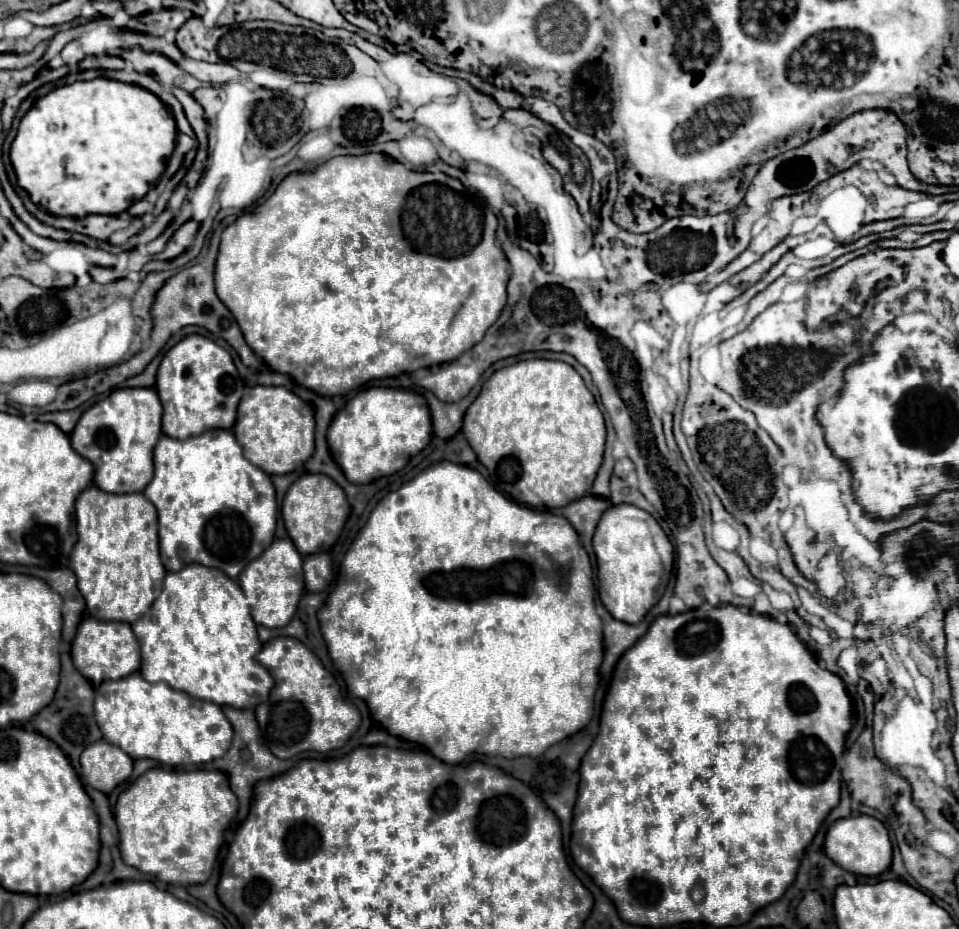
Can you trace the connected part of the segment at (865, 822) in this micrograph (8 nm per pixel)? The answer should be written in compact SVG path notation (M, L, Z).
M854 814L848 818L836 820L826 832L824 852L840 868L860 876L878 876L884 870L888 870L892 862L892 844L890 844L886 826L880 820L864 814Z

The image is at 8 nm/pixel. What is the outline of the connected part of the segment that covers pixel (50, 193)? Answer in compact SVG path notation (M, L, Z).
M94 78L88 82L74 82L68 86L60 86L52 92L48 92L44 98L40 98L20 120L16 140L12 142L10 160L16 170L18 184L30 194L30 200L54 216L84 218L88 214L122 214L136 200L140 200L152 188L152 184L156 184L156 180L162 176L162 172L166 168L166 160L172 156L176 134L178 134L178 130L176 130L174 116L170 114L170 108L156 94L152 94L150 90L142 90L142 86L136 86L136 84L126 84L126 82L108 80L108 78Z

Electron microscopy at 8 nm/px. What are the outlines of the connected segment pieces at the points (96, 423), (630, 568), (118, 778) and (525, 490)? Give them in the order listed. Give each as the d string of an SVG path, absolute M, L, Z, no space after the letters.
M120 388L88 408L70 434L74 450L96 468L94 484L104 492L142 492L152 480L152 450L162 436L162 404L154 388Z
M632 504L610 506L594 534L594 554L598 566L598 594L606 610L620 622L638 624L660 600L674 566L674 546L660 524Z
M98 740L94 746L86 746L80 756L80 764L84 782L108 794L132 774L134 760L118 746Z
M544 358L524 360L494 372L490 380L484 382L480 396L468 408L462 432L478 460L488 468L490 482L496 490L516 502L546 508L562 508L590 492L606 444L604 416L582 376L566 362Z

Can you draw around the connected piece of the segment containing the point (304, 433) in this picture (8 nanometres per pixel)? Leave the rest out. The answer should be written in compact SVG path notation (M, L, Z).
M254 386L238 406L234 434L254 466L268 474L288 474L314 454L314 408L284 386Z

